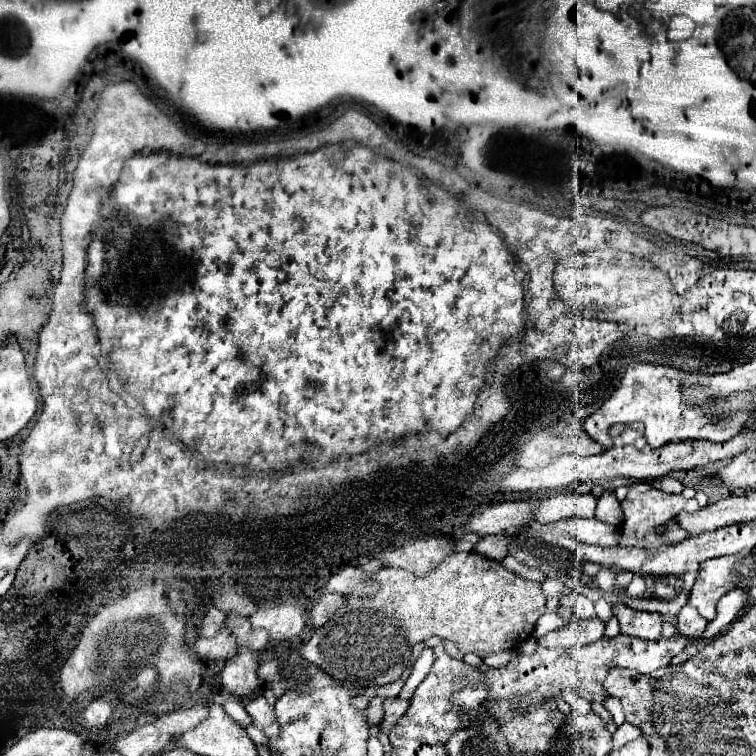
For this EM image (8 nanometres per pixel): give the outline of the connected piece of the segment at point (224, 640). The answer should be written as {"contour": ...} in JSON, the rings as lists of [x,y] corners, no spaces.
{"contour":[[[222,627],[214,637],[210,639],[198,639],[194,643],[194,651],[200,657],[208,657],[208,659],[230,659],[230,655],[234,655],[234,635]]]}

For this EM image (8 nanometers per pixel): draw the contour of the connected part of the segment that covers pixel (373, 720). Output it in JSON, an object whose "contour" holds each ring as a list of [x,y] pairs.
{"contour":[[[374,697],[366,709],[366,719],[370,725],[380,725],[384,717],[384,697]]]}

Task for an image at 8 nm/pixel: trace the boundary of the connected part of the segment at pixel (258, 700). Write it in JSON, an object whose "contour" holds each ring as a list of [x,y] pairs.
{"contour":[[[258,695],[250,701],[246,701],[244,709],[252,717],[252,723],[266,733],[266,737],[276,737],[278,735],[278,723],[276,723],[274,709],[268,705],[264,695]]]}

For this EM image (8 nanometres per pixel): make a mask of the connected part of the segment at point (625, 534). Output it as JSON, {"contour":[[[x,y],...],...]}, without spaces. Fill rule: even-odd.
{"contour":[[[654,487],[646,493],[630,491],[628,497],[622,501],[624,521],[622,521],[622,529],[620,529],[620,545],[626,547],[641,546],[657,551],[662,546],[682,543],[688,535],[686,535],[686,531],[682,531],[680,525],[676,525],[674,518],[678,517],[682,511],[694,513],[698,509],[700,509],[700,505],[696,499],[684,499],[682,495],[664,493],[664,491],[654,489]],[[662,526],[666,526],[665,531],[662,531]]]}

